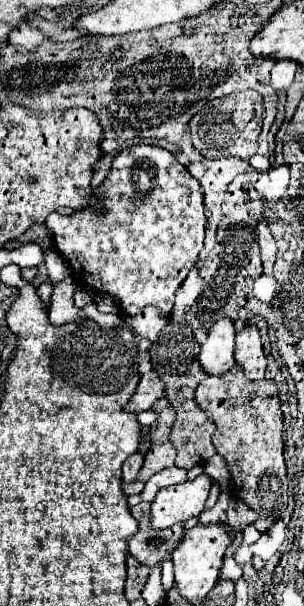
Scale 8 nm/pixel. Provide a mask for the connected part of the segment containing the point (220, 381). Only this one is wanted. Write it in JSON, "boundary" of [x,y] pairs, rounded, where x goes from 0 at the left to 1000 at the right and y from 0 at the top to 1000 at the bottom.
{"boundary":[[[770,604],[730,620],[678,620],[645,640],[645,663],[678,680],[678,686],[711,700],[711,713],[697,719],[711,746],[737,756],[750,779],[757,779],[757,815],[776,825],[796,825],[849,845],[849,858],[829,865],[855,881],[882,878],[921,855],[947,828],[947,789],[941,789],[941,766],[928,752],[928,677],[914,660],[914,640],[888,627],[822,630],[809,627],[789,604]]]}

